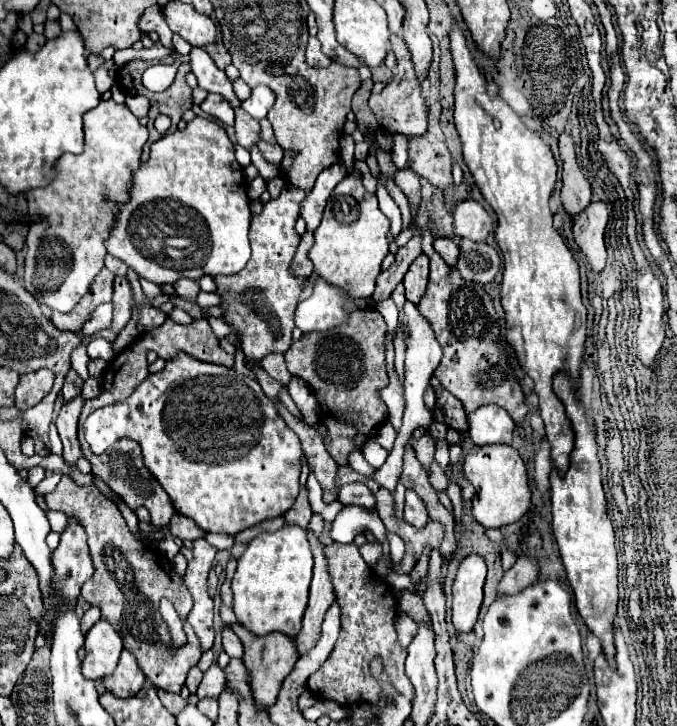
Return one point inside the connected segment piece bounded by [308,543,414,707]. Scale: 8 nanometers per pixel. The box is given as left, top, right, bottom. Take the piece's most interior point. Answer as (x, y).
(367, 611)

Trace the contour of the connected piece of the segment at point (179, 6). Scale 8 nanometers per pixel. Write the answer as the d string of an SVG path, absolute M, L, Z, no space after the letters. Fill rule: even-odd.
M170 1L162 7L164 19L168 21L172 33L178 33L192 47L206 47L216 41L216 25L208 15L196 13L192 5Z

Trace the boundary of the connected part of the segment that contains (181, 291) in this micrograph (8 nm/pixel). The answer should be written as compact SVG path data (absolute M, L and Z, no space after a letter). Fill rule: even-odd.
M180 279L180 281L174 283L174 293L172 295L174 297L182 297L182 299L186 299L190 303L196 303L198 293L200 293L200 287L198 287L196 281L192 281L192 279Z

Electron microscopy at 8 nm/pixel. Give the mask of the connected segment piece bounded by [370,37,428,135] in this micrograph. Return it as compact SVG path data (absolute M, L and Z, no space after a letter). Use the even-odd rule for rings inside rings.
M392 37L390 41L392 41L392 51L394 51L396 63L398 63L398 73L382 89L382 93L370 97L370 109L376 115L376 119L378 119L382 129L388 129L392 133L422 135L422 133L426 133L426 125L428 125L426 109L424 109L424 99L422 99L422 87L416 81L416 73L414 73L414 67L412 67L406 43L400 37Z

